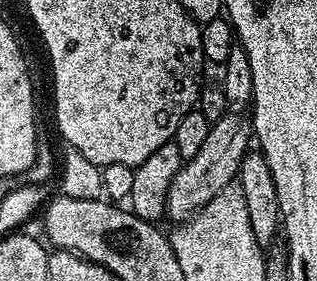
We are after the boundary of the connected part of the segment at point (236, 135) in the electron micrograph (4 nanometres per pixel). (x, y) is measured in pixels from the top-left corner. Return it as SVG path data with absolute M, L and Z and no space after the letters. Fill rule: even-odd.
M242 110L226 111L219 121L210 126L208 138L204 138L200 151L185 161L176 178L172 178L172 186L168 186L166 216L174 219L174 222L185 222L220 194L225 187L235 183L238 168L251 144L251 117Z

